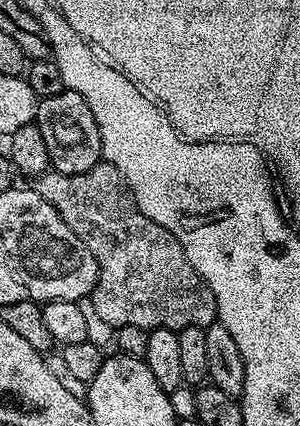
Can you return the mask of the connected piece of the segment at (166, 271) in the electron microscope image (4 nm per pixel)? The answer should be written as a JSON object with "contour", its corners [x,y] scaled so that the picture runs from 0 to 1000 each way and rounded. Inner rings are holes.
{"contour":[[[347,380],[303,390],[303,399],[290,399],[277,408],[210,408],[207,404],[160,401],[140,413],[120,415],[117,439],[173,488],[190,495],[197,512],[210,512],[210,521],[223,521],[223,531],[237,531],[237,540],[250,540],[250,549],[263,549],[263,559],[290,577],[290,587],[303,587],[303,596],[323,617],[323,667],[310,674],[303,688],[303,721],[317,728],[317,737],[337,739],[343,756],[357,756],[380,770],[407,770],[410,765],[463,765],[487,775],[513,770],[573,770],[600,775],[607,770],[693,770],[700,761],[723,751],[723,711],[717,709],[717,690],[703,690],[703,681],[690,671],[690,662],[670,646],[657,641],[637,624],[637,615],[623,615],[610,577],[597,577],[597,568],[557,540],[543,540],[543,531],[530,531],[530,521],[503,521],[503,512],[490,512],[483,498],[470,498],[457,488],[457,477],[443,469],[427,437],[417,432],[417,415],[383,392]]]}

